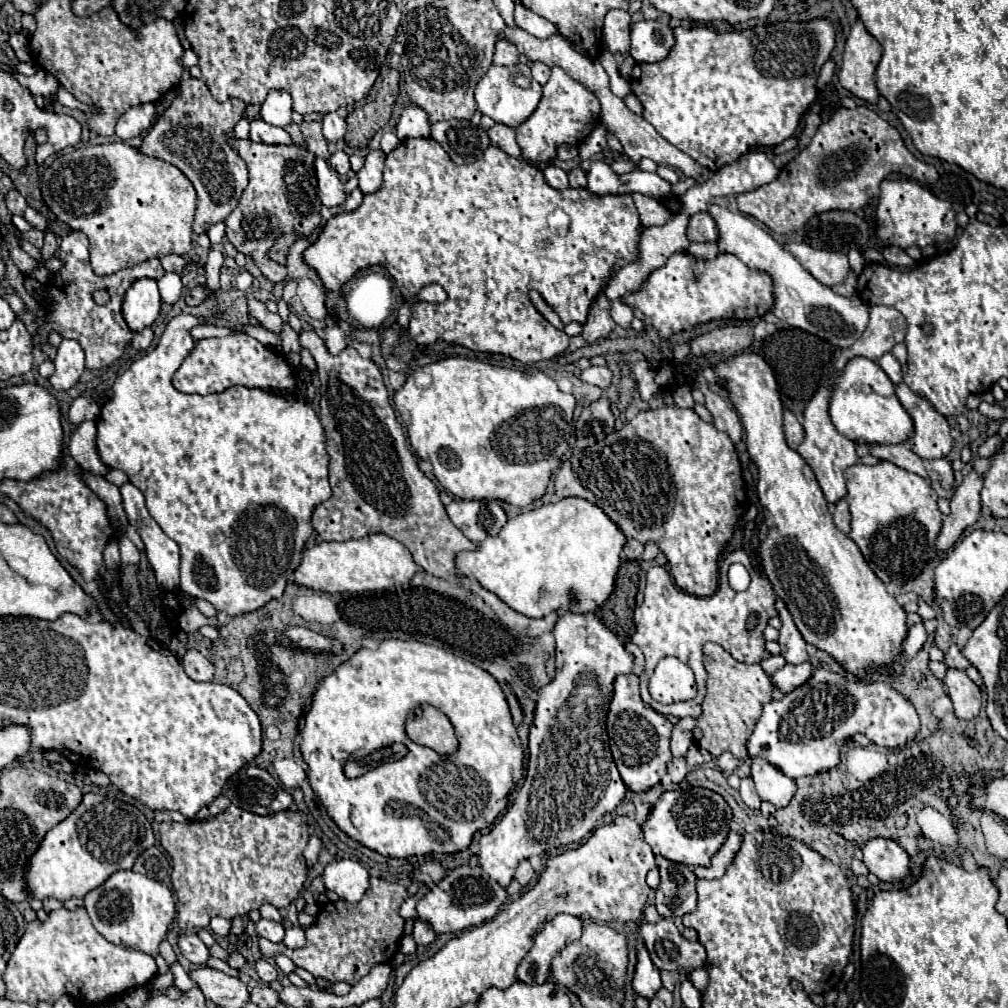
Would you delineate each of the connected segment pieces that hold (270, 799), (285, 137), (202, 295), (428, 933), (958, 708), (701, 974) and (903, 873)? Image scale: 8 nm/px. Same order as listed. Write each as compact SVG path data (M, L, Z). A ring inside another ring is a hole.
M258 766L240 768L226 782L224 794L234 806L260 816L268 816L294 806L292 794L286 792L282 784L264 768Z
M264 120L250 122L250 140L264 144L292 144L292 138L284 128L270 126Z
M194 286L194 288L186 294L186 304L188 304L188 306L198 306L198 304L202 304L202 302L208 298L208 294L210 294L210 290L208 290L206 286Z
M416 920L414 922L414 930L412 930L412 938L418 946L428 946L434 942L436 934L434 930L430 928L430 924L422 924L422 920Z
M950 668L944 676L944 684L948 688L948 696L954 704L954 714L960 720L972 720L980 712L982 694L980 688L964 674L964 670Z
M696 968L696 970L692 970L692 972L690 972L690 980L692 980L694 988L702 994L702 992L706 990L706 986L708 986L708 972L706 972L706 968Z
M868 840L862 852L866 868L884 882L902 882L910 874L910 856L896 840Z

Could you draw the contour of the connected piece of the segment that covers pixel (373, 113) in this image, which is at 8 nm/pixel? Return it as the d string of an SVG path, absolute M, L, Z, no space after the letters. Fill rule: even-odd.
M390 70L382 80L382 88L376 98L361 106L354 105L354 110L346 116L348 130L344 136L344 142L350 148L354 150L366 148L372 136L382 126L388 124L398 96L398 82L400 82L398 70Z

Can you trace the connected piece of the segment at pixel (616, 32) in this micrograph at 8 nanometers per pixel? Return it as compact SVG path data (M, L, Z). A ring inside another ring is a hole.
M610 10L604 18L602 42L608 52L626 52L630 48L630 14L624 10Z

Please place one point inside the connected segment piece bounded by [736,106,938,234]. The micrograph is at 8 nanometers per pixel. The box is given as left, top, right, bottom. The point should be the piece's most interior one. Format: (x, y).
(842, 168)

